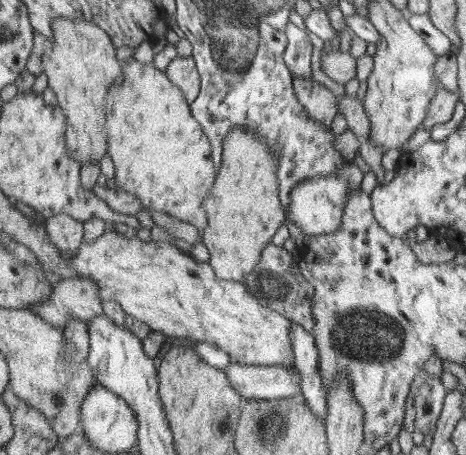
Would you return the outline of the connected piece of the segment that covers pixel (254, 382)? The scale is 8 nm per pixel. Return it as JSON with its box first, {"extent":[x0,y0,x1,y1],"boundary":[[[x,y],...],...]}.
{"extent":[224,363,303,399],"boundary":[[[228,363],[224,370],[235,389],[249,399],[290,398],[303,390],[302,378],[288,375],[278,366]]]}

